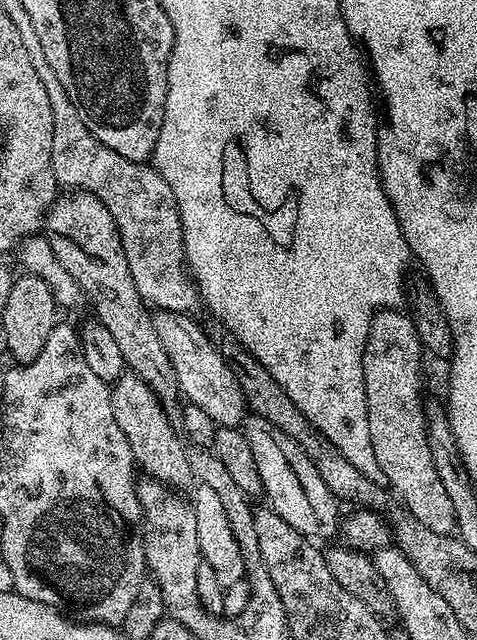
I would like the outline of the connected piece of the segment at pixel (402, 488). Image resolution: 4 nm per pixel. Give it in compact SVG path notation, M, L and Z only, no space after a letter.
M385 309L376 312L375 317L372 318L370 333L368 334L366 349L364 350L364 388L366 389L366 405L368 406L368 417L366 420L368 439L372 442L372 459L376 462L377 469L384 474L385 480L383 479L383 482L391 488L395 498L408 508L408 512L413 515L415 519L422 521L422 525L426 525L426 529L434 529L434 533L446 533L447 535L451 535L457 530L454 505L450 503L450 499L446 495L446 488L442 485L442 482L440 482L438 471L434 467L434 460L430 453L430 445L427 443L428 427L427 419L425 418L426 411L422 405L420 408L420 355L422 356L420 338L412 324L411 314L405 313L400 309Z

